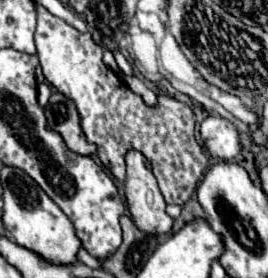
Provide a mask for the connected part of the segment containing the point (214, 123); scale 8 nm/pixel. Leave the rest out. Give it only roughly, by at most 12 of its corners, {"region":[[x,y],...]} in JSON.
{"region":[[208,116],[200,136],[216,160],[240,152],[238,130],[222,116]]}

